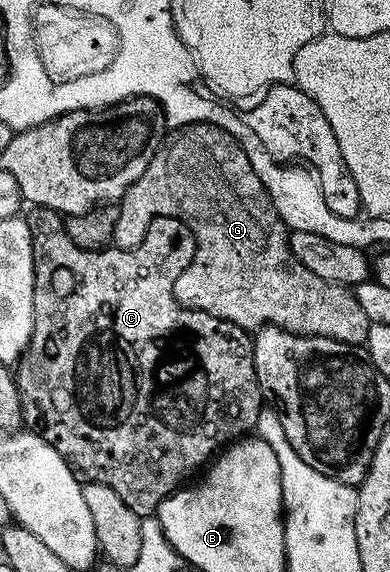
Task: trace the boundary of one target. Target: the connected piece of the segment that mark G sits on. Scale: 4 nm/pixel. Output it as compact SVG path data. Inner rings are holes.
M187 123L186 126L169 130L165 134L164 142L161 143L159 149L154 153L150 165L146 165L146 173L142 173L142 177L138 177L138 181L134 181L134 185L130 185L128 194L123 195L118 200L120 209L118 213L118 225L114 225L116 239L119 239L119 244L124 249L137 247L146 237L148 226L154 217L158 217L159 215L178 217L194 233L194 237L196 238L194 261L190 261L190 265L180 274L178 281L174 281L176 300L184 307L189 307L195 311L205 311L214 317L225 319L245 329L259 329L266 326L281 327L287 331L293 331L295 335L317 335L318 337L337 339L343 343L367 344L369 322L366 312L362 309L362 305L358 305L355 294L340 283L331 283L322 277L316 276L314 273L310 273L310 269L306 269L306 265L302 265L302 261L298 261L294 257L294 253L288 244L290 228L280 220L280 216L271 204L267 192L266 185L260 182L258 173L254 173L254 165L250 165L250 157L246 157L242 145L225 127L219 127L217 123Z

